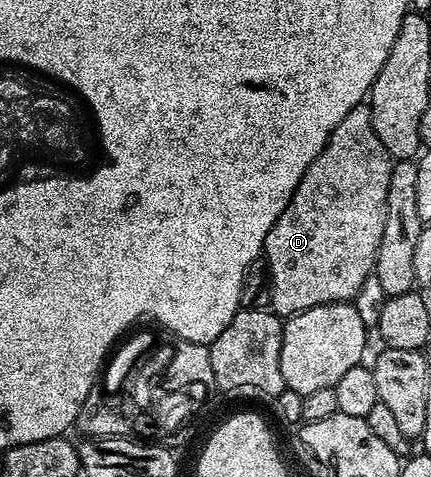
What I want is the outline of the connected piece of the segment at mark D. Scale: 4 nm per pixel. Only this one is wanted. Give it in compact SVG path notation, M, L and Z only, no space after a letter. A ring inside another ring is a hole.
M362 106L351 110L351 114L347 114L347 118L343 118L343 122L339 122L339 126L335 126L327 146L321 151L319 158L315 158L315 162L311 162L311 166L307 166L307 174L303 174L299 186L295 186L295 194L291 198L291 202L287 202L287 210L283 210L283 214L279 214L275 226L271 226L265 239L263 261L265 260L266 266L269 267L269 300L273 303L270 304L272 311L276 312L278 316L282 318L298 316L303 310L311 310L315 306L344 304L352 301L353 297L359 294L359 286L363 286L367 277L374 275L377 247L381 241L383 226L387 218L387 186L391 182L391 170L394 163L393 157L387 154L383 142L379 142L379 134L375 134L373 119L368 107Z

